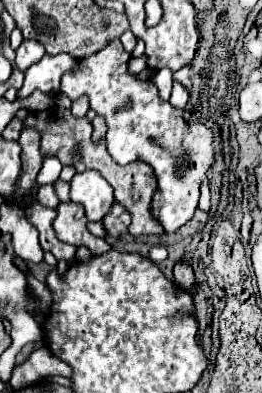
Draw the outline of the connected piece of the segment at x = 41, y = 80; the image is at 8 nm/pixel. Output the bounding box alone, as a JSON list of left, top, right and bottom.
[18,53,74,99]

